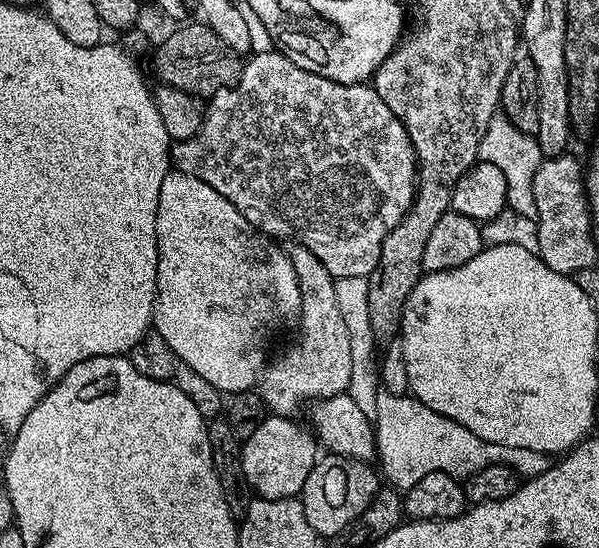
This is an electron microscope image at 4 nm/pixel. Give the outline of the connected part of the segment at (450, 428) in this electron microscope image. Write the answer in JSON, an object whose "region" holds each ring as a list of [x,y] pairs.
{"region":[[[343,277],[335,282],[335,297],[339,300],[339,313],[343,313],[343,325],[347,325],[347,337],[351,339],[351,361],[353,362],[353,376],[349,382],[347,394],[363,409],[363,413],[372,416],[375,412],[375,434],[377,437],[377,454],[381,459],[380,474],[388,486],[404,493],[410,491],[427,473],[447,473],[451,477],[459,480],[466,480],[476,471],[487,469],[491,465],[499,467],[510,467],[518,477],[532,477],[543,474],[551,465],[550,456],[543,451],[535,449],[515,449],[507,445],[497,445],[483,441],[471,429],[459,425],[459,421],[451,421],[451,417],[443,417],[443,413],[435,413],[435,409],[427,409],[418,399],[414,399],[412,394],[393,395],[387,390],[379,392],[379,371],[375,366],[375,355],[373,359],[373,347],[375,340],[371,329],[371,313],[367,309],[367,289],[369,280],[366,277]]]}

